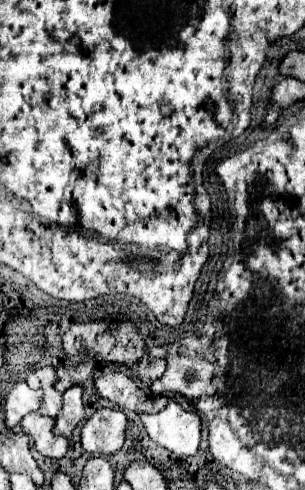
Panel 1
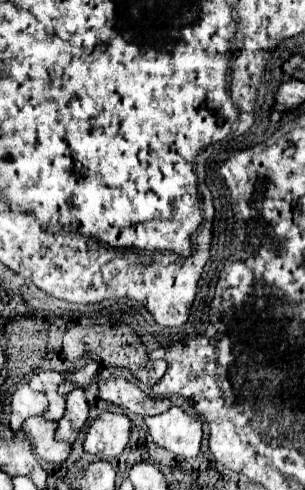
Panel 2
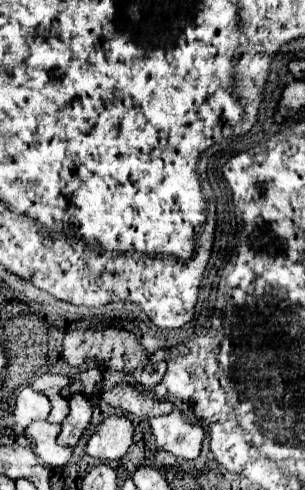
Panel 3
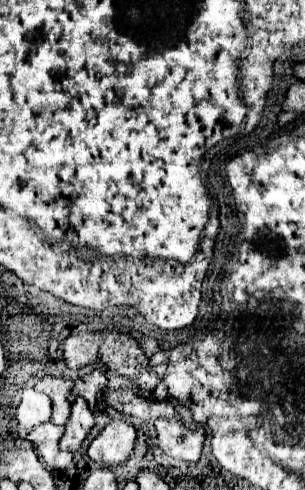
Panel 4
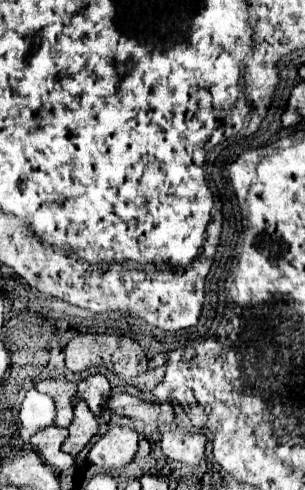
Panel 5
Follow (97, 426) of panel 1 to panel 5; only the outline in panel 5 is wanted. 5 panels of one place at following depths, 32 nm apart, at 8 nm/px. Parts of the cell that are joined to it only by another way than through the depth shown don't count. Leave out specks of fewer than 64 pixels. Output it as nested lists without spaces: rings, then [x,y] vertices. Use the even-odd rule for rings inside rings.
[[[110,424],[106,434],[100,436],[98,442],[90,448],[90,462],[100,466],[102,470],[122,468],[126,466],[138,448],[138,434],[130,426]]]

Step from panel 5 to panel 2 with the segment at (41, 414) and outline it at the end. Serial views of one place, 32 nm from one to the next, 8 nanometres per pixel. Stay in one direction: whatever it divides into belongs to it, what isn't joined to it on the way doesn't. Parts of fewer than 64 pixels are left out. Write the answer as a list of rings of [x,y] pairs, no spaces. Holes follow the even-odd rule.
[[[26,382],[16,384],[12,396],[10,396],[10,428],[18,432],[22,428],[22,422],[28,416],[42,414],[46,410],[48,402],[44,398],[44,392],[34,392]]]

